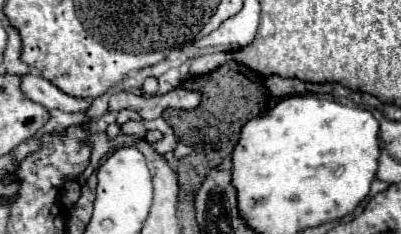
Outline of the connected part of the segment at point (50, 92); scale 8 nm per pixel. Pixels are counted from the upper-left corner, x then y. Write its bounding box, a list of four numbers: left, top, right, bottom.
[20,74,90,112]

